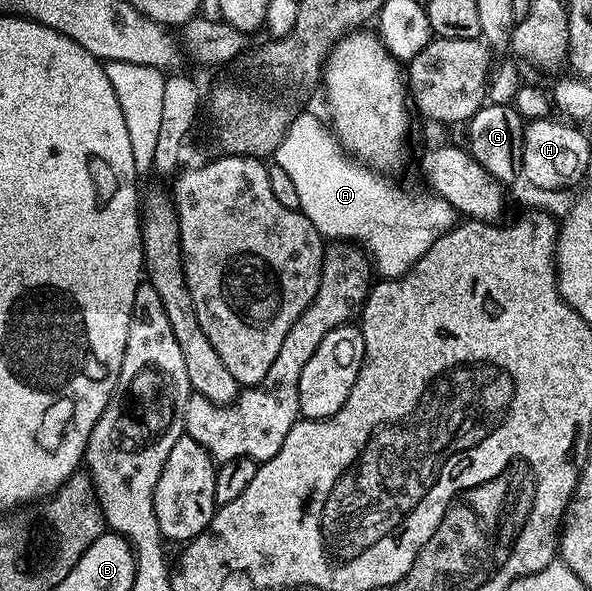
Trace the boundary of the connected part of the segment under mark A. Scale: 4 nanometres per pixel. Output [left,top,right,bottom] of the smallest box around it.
[273,112,461,279]

